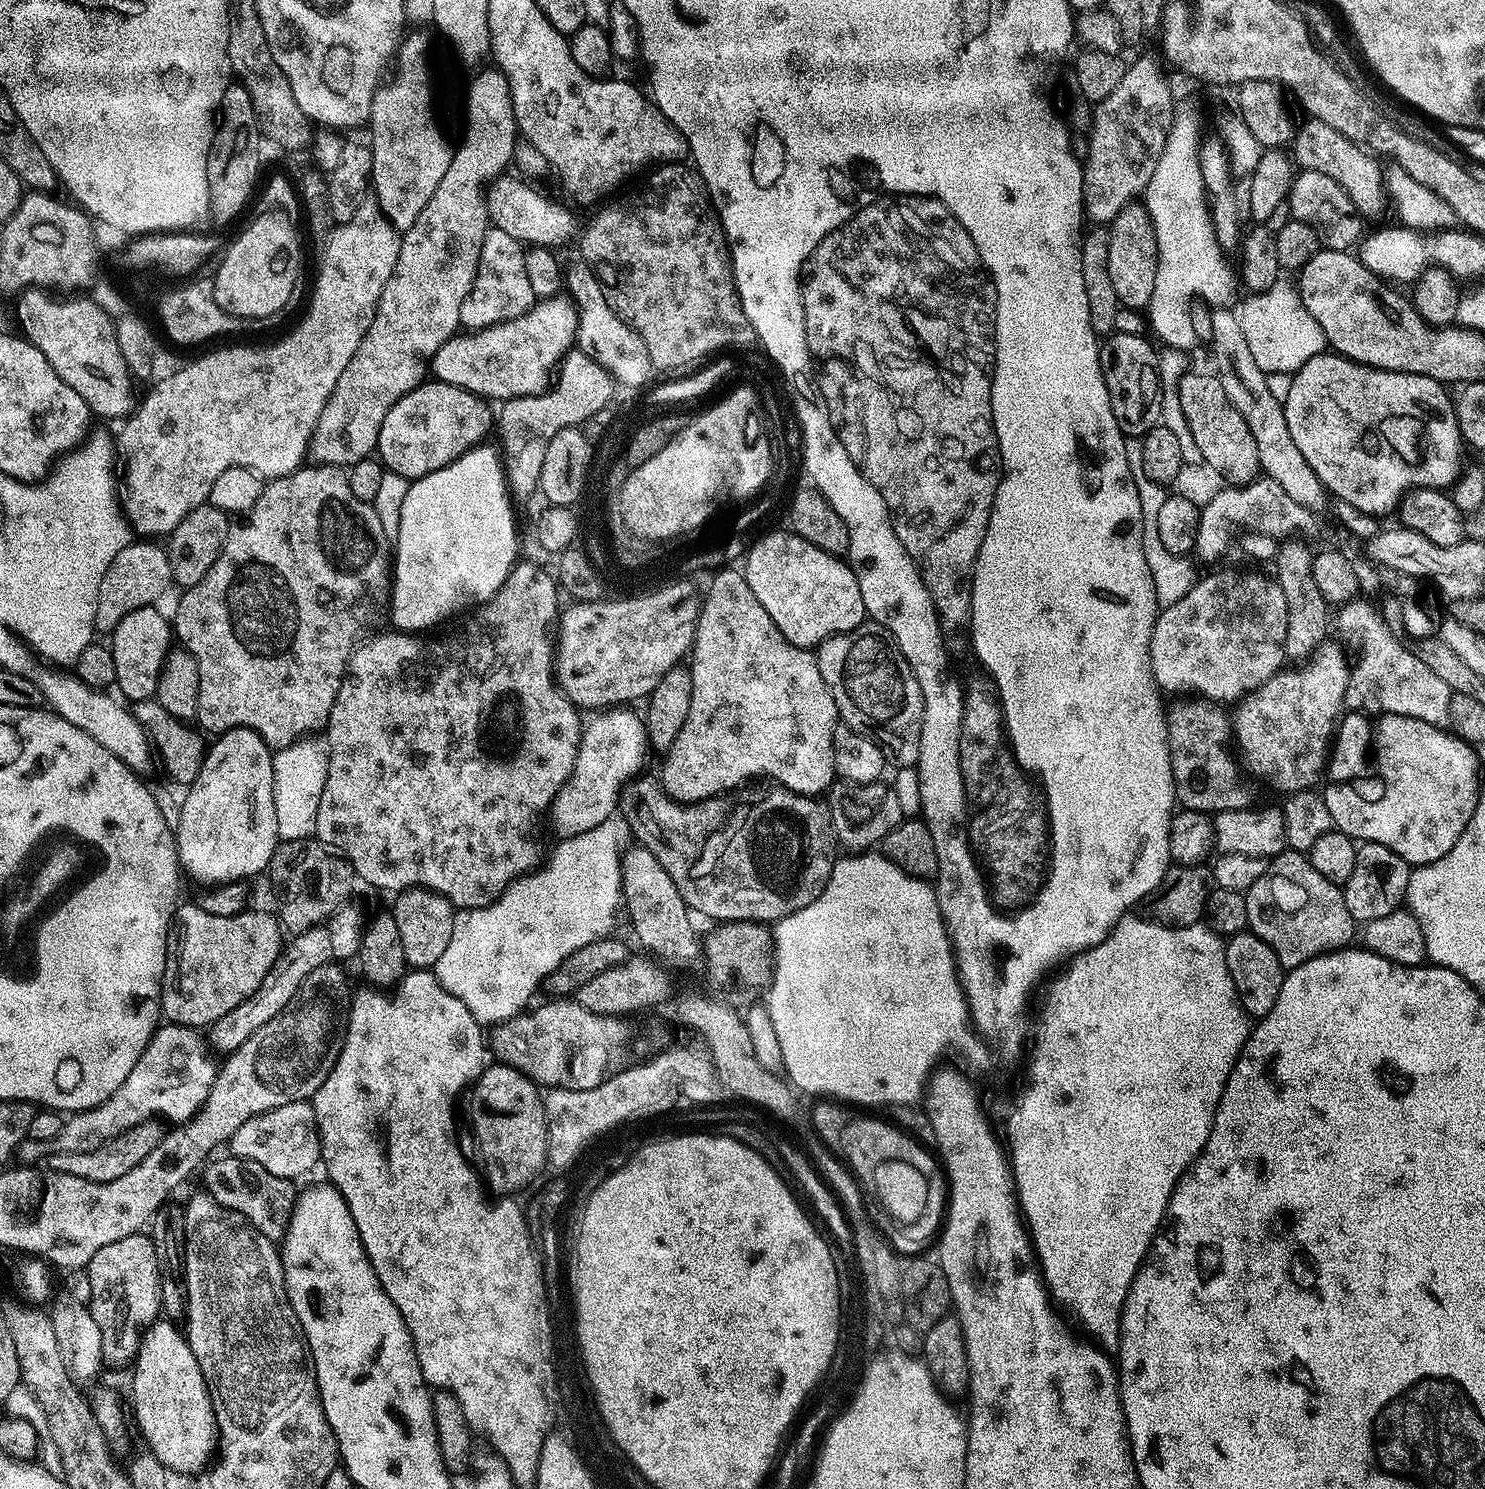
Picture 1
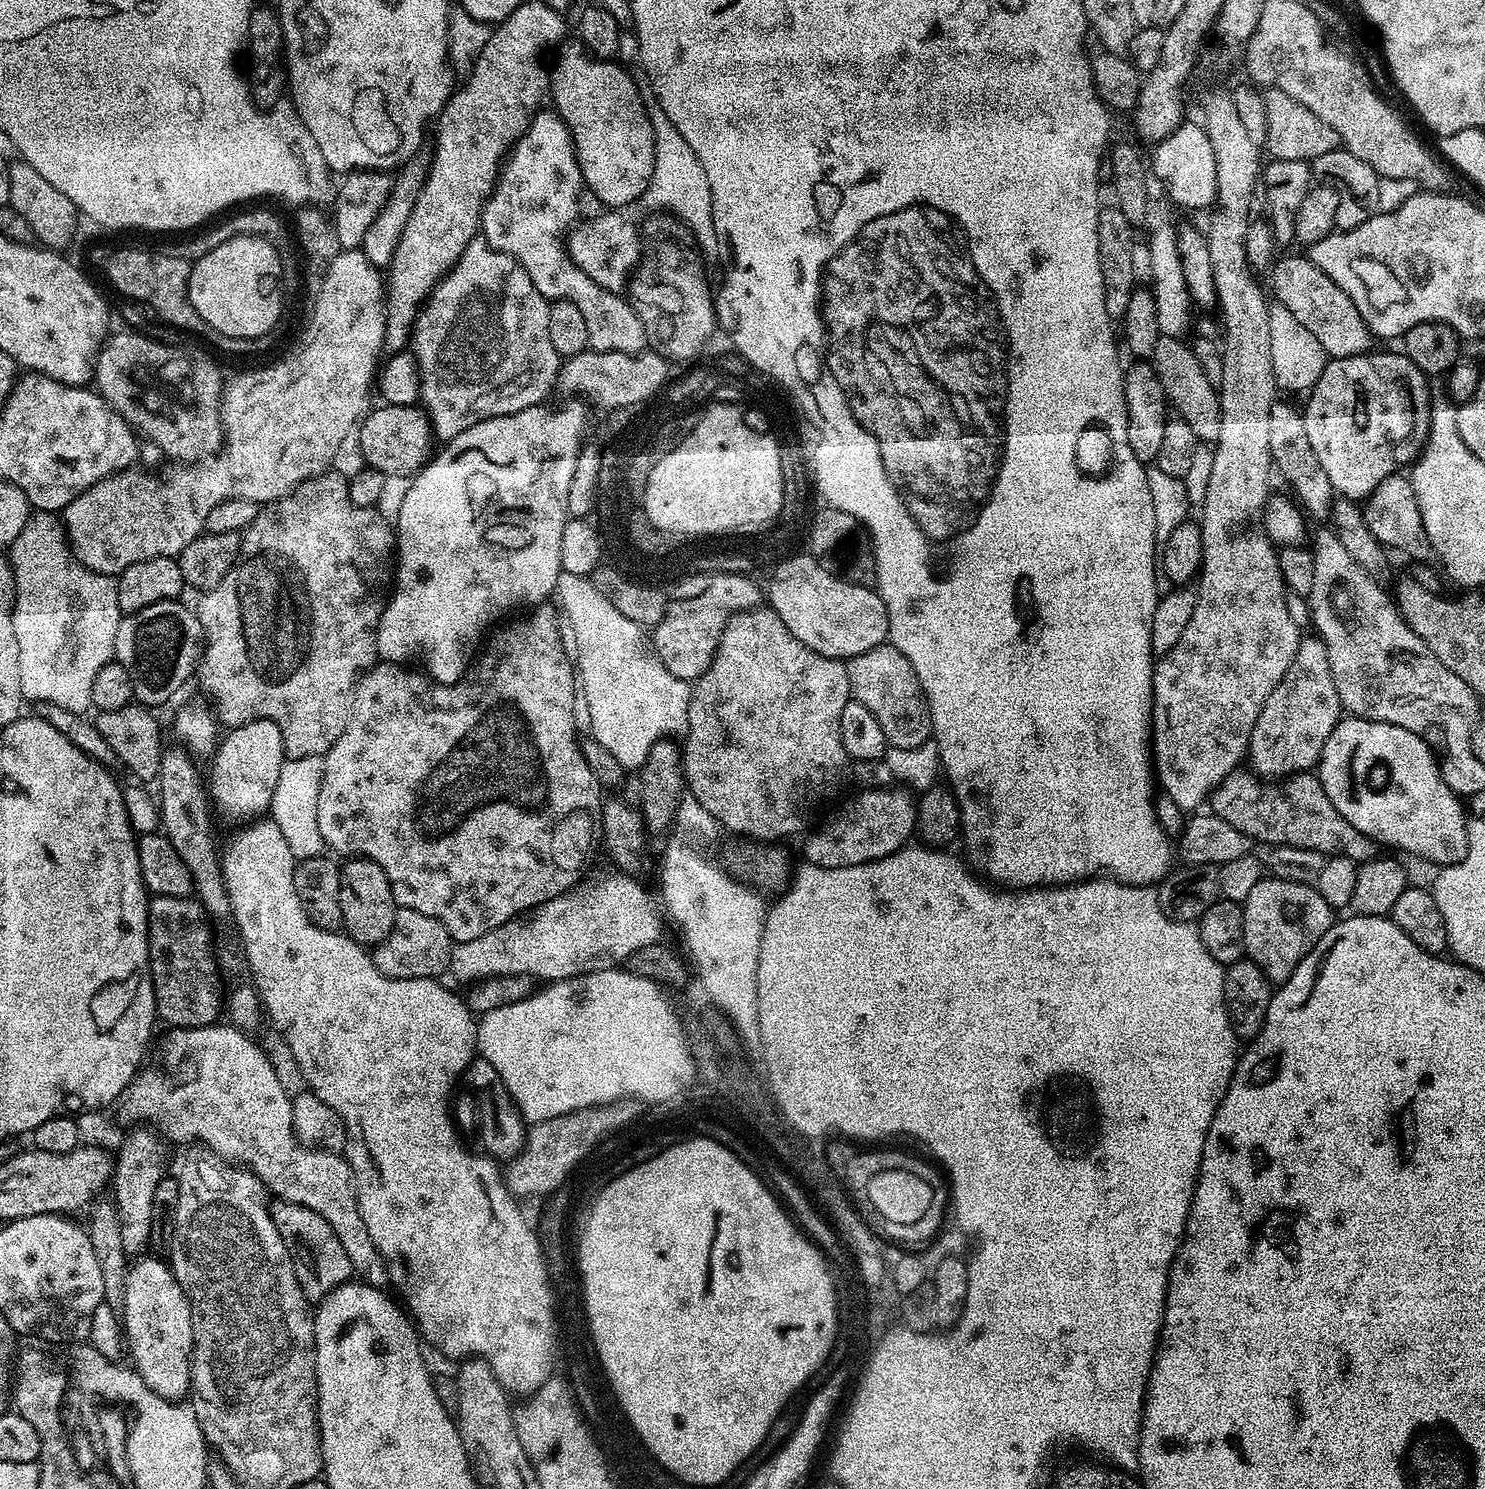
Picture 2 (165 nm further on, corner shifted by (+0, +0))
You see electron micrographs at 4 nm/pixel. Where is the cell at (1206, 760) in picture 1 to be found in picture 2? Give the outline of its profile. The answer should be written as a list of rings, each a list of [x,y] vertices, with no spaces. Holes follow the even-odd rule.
[[[1237,770],[1222,778],[1219,786],[1212,791],[1210,797],[1211,815],[1222,818],[1234,826],[1234,830],[1242,830],[1253,842],[1260,840],[1267,846],[1285,844],[1286,846],[1298,846],[1306,850],[1318,850],[1325,858],[1329,856],[1345,856],[1357,862],[1375,860],[1378,856],[1378,845],[1370,839],[1362,830],[1350,826],[1342,814],[1330,802],[1326,790],[1322,786],[1319,775],[1315,771],[1297,772],[1283,781],[1282,786],[1276,782],[1262,782],[1261,777],[1251,770]]]

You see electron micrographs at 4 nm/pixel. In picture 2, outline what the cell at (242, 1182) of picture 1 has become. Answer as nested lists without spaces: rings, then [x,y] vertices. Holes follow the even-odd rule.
[[[281,1199],[271,1205],[270,1211],[274,1218],[274,1226],[278,1226],[278,1234],[282,1234],[282,1242],[286,1242],[286,1250],[294,1262],[302,1294],[306,1294],[309,1302],[324,1300],[338,1286],[353,1279],[350,1258],[346,1255],[346,1250],[342,1250],[338,1234],[334,1234],[330,1222],[326,1222],[322,1214],[314,1214],[314,1210],[306,1206],[298,1206],[294,1202]]]

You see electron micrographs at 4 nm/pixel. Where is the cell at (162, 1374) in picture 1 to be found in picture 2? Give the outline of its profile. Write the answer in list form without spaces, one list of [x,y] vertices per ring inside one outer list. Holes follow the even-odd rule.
[[[145,1255],[143,1258],[145,1260],[140,1260],[136,1265],[134,1263],[127,1269],[127,1276],[125,1278],[125,1302],[122,1309],[122,1323],[126,1333],[126,1348],[130,1353],[132,1352],[131,1363],[134,1365],[134,1369],[138,1375],[143,1378],[146,1386],[156,1392],[160,1396],[165,1396],[169,1398],[184,1398],[189,1395],[190,1385],[192,1383],[192,1311],[190,1310],[190,1302],[186,1298],[186,1294],[182,1290],[182,1286],[177,1282],[176,1276],[172,1273],[171,1267],[167,1263],[164,1264],[155,1255],[148,1256]]]

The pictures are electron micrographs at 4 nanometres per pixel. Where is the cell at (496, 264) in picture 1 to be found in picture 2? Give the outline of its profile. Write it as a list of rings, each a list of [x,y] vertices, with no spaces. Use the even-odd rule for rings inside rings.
[[[476,235],[462,250],[462,256],[458,262],[440,279],[436,289],[432,291],[423,308],[416,313],[416,322],[412,325],[412,335],[410,337],[410,351],[416,357],[416,364],[420,368],[420,399],[425,412],[428,414],[428,421],[432,424],[432,431],[435,439],[440,442],[453,440],[458,434],[470,430],[470,426],[478,423],[478,418],[488,420],[488,414],[496,412],[499,416],[508,416],[508,410],[512,414],[518,414],[535,404],[544,404],[547,396],[551,394],[552,388],[557,387],[560,375],[560,365],[562,358],[554,350],[554,345],[550,342],[550,301],[543,291],[534,282],[530,282],[530,274],[512,256],[507,256],[505,252],[500,252],[494,246],[490,246],[483,235]]]

